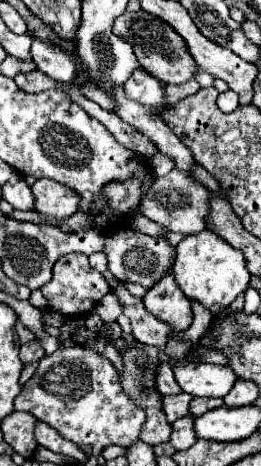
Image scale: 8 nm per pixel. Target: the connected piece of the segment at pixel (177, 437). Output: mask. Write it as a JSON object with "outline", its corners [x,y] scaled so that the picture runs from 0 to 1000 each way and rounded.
{"outline":[[[713,893],[690,897],[659,910],[659,936],[651,936],[651,953],[674,966],[720,966],[743,948],[751,948],[751,931],[743,931],[743,893]]]}

